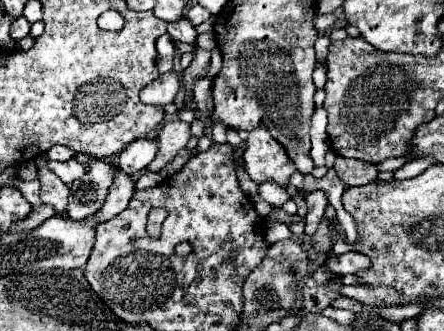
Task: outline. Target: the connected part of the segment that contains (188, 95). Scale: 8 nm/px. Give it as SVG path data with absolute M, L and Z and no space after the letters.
M197 48L195 50L195 60L191 62L191 66L183 72L183 88L185 88L185 102L191 104L193 102L193 82L203 78L209 70L209 52Z

